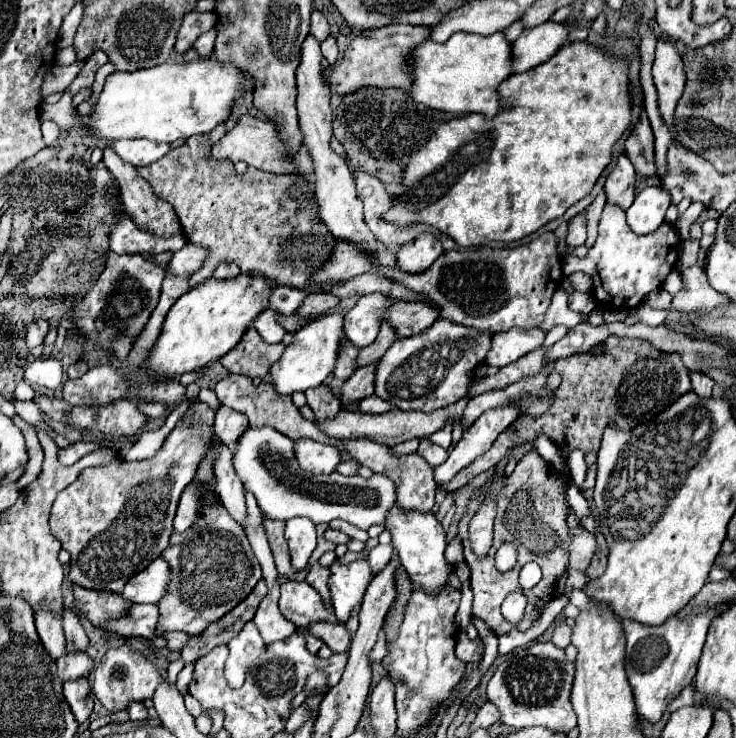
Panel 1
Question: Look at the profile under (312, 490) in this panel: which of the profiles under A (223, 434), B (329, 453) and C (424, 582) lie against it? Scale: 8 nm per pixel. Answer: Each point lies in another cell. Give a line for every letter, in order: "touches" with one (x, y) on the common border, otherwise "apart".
A: touches (239, 437)
B: touches (306, 470)
C: touches (387, 515)

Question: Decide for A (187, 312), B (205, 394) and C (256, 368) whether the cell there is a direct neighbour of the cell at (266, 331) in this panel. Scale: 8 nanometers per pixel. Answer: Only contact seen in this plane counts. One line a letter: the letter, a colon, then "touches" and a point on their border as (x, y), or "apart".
A: touches (257, 316)
B: apart
C: touches (263, 338)

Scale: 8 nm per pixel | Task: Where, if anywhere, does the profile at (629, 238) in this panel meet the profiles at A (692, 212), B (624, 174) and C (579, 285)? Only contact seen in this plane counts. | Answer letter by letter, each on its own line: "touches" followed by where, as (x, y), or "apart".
A: touches (677, 233)
B: touches (616, 205)
C: touches (585, 274)

